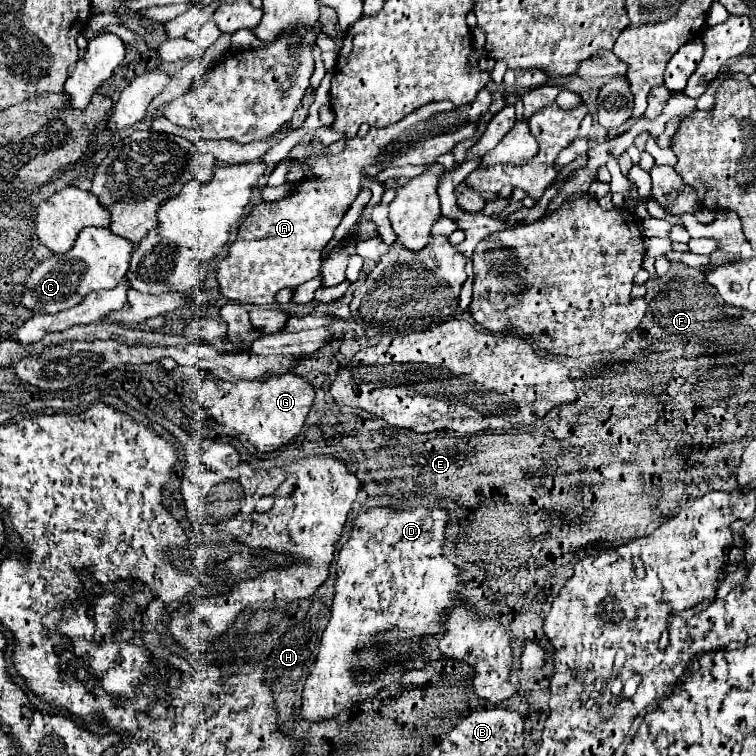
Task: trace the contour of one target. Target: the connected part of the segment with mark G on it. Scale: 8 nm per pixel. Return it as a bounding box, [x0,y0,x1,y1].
[195,373,315,453]

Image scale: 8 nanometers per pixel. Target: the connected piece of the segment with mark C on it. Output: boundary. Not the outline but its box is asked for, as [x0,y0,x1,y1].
[21,227,133,313]

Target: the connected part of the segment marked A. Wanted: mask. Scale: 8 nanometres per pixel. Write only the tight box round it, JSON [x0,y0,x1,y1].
[217,89,491,305]

